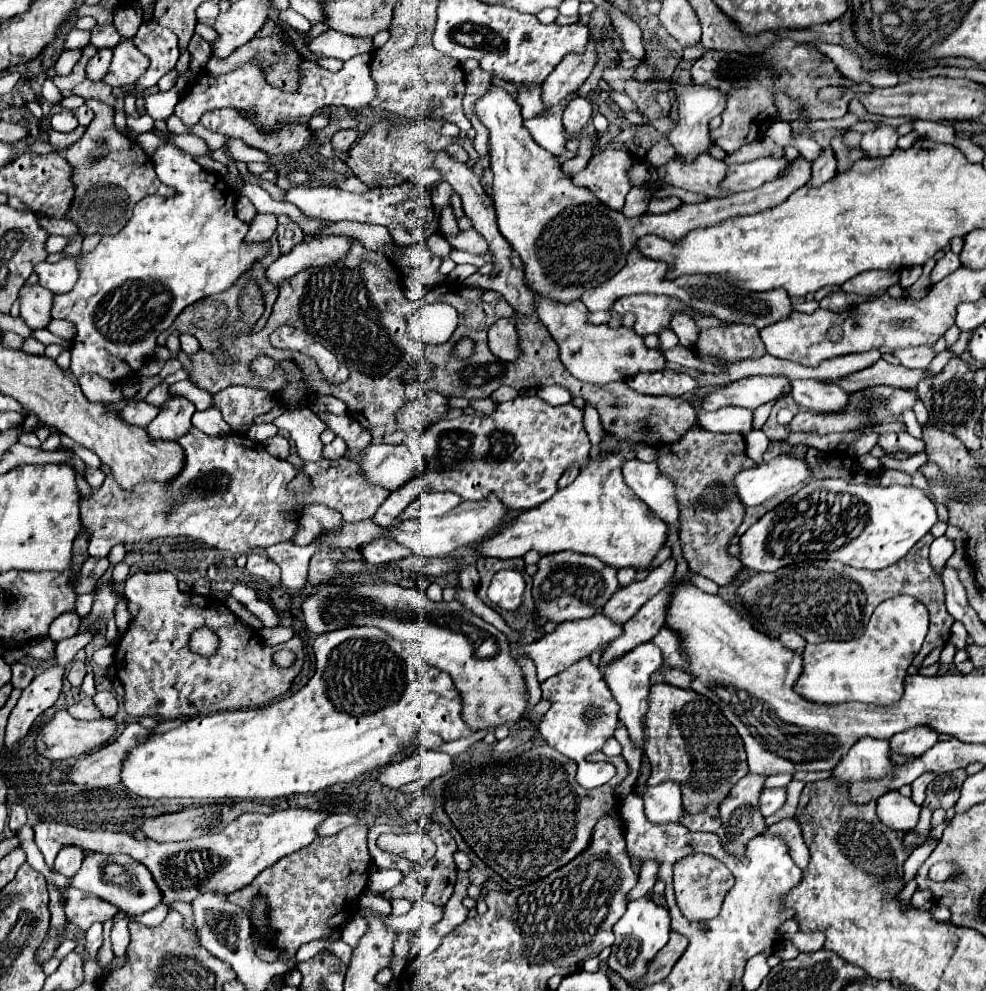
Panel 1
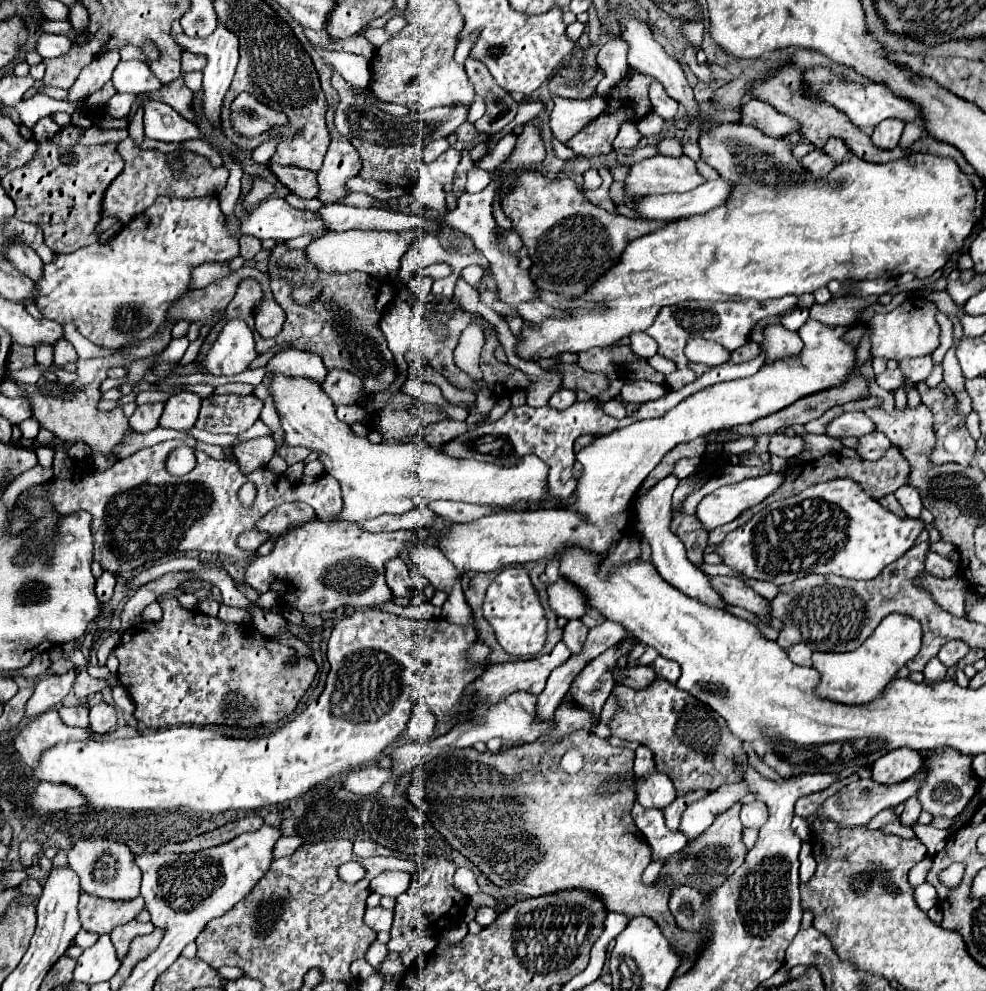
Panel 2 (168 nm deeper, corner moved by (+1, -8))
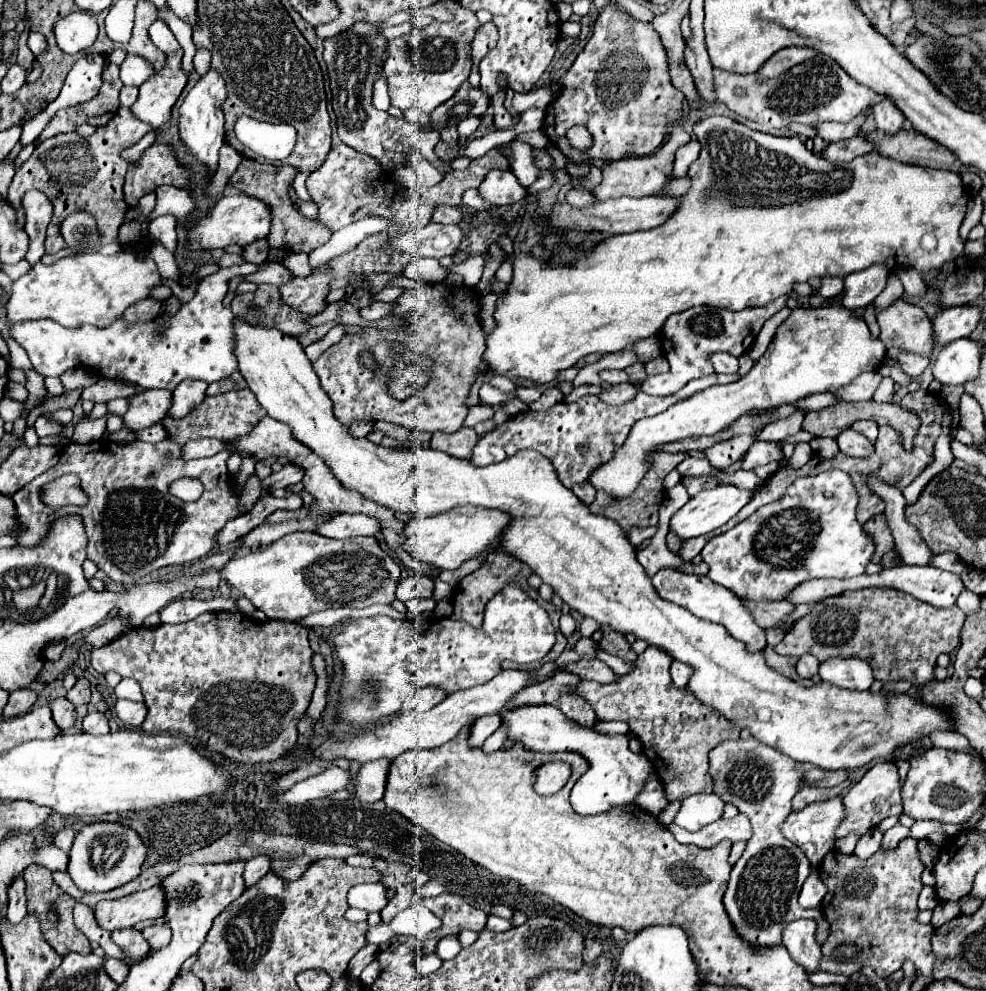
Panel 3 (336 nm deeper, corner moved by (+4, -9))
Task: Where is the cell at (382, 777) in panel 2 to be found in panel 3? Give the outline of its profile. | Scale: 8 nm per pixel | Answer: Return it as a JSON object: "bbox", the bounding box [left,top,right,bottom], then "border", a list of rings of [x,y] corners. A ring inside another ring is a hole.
{"bbox":[273,765,351,805],"border":[[[331,765],[327,767],[323,773],[319,775],[313,775],[305,781],[299,781],[295,783],[291,789],[283,791],[281,795],[275,795],[273,799],[277,803],[283,803],[283,805],[303,805],[307,801],[313,801],[313,799],[321,799],[321,797],[327,797],[331,795],[333,791],[339,791],[339,789],[345,789],[347,785],[351,783],[351,777],[347,771]]]}

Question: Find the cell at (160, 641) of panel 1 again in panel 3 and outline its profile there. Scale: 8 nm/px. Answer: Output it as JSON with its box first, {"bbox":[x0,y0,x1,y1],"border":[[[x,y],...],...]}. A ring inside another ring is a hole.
{"bbox":[91,613,315,763],"border":[[[203,613],[199,615],[197,619],[191,619],[187,623],[179,623],[179,625],[157,625],[157,627],[135,627],[135,629],[129,629],[127,633],[123,633],[121,637],[117,637],[115,641],[99,647],[99,649],[93,649],[91,651],[91,667],[105,675],[107,671],[115,671],[119,673],[121,677],[133,677],[137,679],[137,683],[141,685],[143,689],[143,697],[145,697],[145,705],[147,705],[147,717],[141,725],[141,729],[145,733],[153,733],[157,735],[159,731],[161,733],[179,733],[179,735],[185,735],[185,737],[191,737],[191,739],[197,739],[203,747],[207,747],[211,753],[219,753],[235,763],[273,763],[277,761],[279,757],[287,755],[295,745],[297,745],[297,725],[299,721],[303,719],[309,703],[311,703],[311,695],[313,695],[313,689],[315,689],[315,671],[313,671],[313,665],[311,665],[311,657],[313,657],[313,651],[309,647],[309,641],[307,641],[307,635],[309,635],[309,629],[303,627],[303,625],[297,625],[297,623],[281,623],[281,621],[265,621],[265,623],[259,623],[255,619],[251,619],[249,615],[245,613]]]}

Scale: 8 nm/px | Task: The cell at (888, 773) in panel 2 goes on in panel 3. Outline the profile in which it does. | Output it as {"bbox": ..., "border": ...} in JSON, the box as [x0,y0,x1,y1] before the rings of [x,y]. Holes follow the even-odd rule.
{"bbox":[835,763,903,839],"border":[[[877,763],[875,767],[871,767],[859,783],[849,787],[847,795],[843,797],[843,807],[845,807],[845,819],[839,823],[835,831],[835,839],[843,839],[851,833],[863,837],[867,831],[877,827],[885,817],[901,815],[903,803],[901,803],[897,767],[893,763]]]}

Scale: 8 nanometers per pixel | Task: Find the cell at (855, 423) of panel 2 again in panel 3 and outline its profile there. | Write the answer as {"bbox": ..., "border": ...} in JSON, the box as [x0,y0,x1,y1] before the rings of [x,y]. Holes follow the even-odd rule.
{"bbox":[851,421,877,443],"border":[[[859,421],[859,423],[855,423],[855,425],[851,425],[855,431],[859,431],[859,433],[863,433],[871,443],[875,443],[877,441],[877,423],[875,421]]]}

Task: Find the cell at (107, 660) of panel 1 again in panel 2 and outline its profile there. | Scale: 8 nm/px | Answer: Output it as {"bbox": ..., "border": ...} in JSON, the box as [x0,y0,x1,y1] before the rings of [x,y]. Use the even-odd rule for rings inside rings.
{"bbox":[97,632,120,666],"border":[[[115,632],[106,641],[104,641],[103,644],[101,644],[101,646],[97,651],[97,658],[101,666],[106,665],[109,654],[118,645],[119,641],[120,641],[120,633]]]}

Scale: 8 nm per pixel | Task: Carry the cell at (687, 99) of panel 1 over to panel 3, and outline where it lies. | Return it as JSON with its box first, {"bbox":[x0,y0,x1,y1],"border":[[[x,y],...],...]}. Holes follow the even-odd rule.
{"bbox":[759,47,817,79],"border":[[[809,47],[781,49],[779,53],[775,53],[775,57],[771,57],[771,61],[767,61],[767,65],[763,65],[763,69],[759,69],[759,75],[761,75],[761,79],[777,77],[779,73],[789,71],[793,65],[799,65],[799,63],[803,63],[815,55],[817,55],[817,51],[809,49]]]}

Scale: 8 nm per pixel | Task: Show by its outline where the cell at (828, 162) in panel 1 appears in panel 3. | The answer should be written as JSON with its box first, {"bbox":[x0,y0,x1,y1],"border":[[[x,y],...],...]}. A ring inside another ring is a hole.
{"bbox":[815,113,867,143],"border":[[[861,113],[859,117],[855,117],[849,123],[827,123],[827,125],[819,125],[815,129],[817,129],[819,137],[823,137],[829,143],[835,143],[835,141],[843,141],[843,139],[851,139],[851,137],[859,135],[865,119],[867,119],[867,113]]]}

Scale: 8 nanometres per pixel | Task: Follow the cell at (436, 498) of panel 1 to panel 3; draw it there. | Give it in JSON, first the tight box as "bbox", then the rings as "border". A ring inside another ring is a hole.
{"bbox":[313,515,379,539],"border":[[[335,515],[313,529],[329,539],[349,539],[349,537],[363,537],[379,533],[379,523],[371,521],[371,517],[363,515]]]}

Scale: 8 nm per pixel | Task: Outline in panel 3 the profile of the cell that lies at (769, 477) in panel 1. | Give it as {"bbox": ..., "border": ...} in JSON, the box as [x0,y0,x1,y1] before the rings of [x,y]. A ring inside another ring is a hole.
{"bbox":[671,485,751,539],"border":[[[717,485],[711,491],[701,491],[695,497],[691,497],[673,517],[671,517],[671,531],[681,539],[693,539],[699,535],[707,535],[711,531],[715,531],[717,527],[725,525],[733,515],[737,515],[751,499],[751,491],[745,489],[737,489],[733,485]]]}

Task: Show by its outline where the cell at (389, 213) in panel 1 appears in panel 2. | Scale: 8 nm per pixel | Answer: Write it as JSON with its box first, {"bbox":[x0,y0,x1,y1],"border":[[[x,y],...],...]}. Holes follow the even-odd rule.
{"bbox":[240,198,330,240],"border":[[[282,198],[264,200],[252,212],[248,212],[240,224],[240,234],[250,234],[260,240],[264,238],[290,240],[304,234],[318,238],[324,236],[326,232],[330,230],[326,228],[318,212],[292,208]]]}

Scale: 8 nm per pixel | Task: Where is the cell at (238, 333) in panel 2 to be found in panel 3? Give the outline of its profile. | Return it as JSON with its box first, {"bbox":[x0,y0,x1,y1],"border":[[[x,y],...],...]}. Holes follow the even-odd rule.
{"bbox":[9,267,237,391],"border":[[[233,267],[219,269],[213,275],[203,277],[197,283],[195,295],[191,301],[181,303],[181,309],[171,315],[165,321],[145,321],[145,323],[127,323],[121,317],[117,317],[107,327],[93,327],[93,325],[81,325],[81,327],[61,327],[55,321],[39,319],[39,321],[23,321],[23,325],[9,325],[13,339],[27,351],[29,361],[35,371],[39,371],[45,377],[61,377],[67,369],[81,367],[95,371],[101,377],[115,379],[115,381],[129,381],[133,385],[145,387],[145,389],[169,389],[173,391],[183,379],[203,379],[203,381],[221,381],[229,377],[233,371],[237,371],[237,359],[233,353],[233,313],[229,305],[223,305],[223,299],[227,295],[229,279],[235,277]]]}

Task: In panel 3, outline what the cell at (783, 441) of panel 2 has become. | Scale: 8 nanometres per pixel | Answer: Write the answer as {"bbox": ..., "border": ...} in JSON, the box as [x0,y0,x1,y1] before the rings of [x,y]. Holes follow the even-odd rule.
{"bbox":[741,441,781,469],"border":[[[757,441],[749,447],[749,453],[745,453],[743,461],[741,461],[741,469],[755,469],[757,465],[765,465],[765,463],[773,463],[779,461],[781,457],[781,449],[777,443],[767,443],[767,441]]]}

